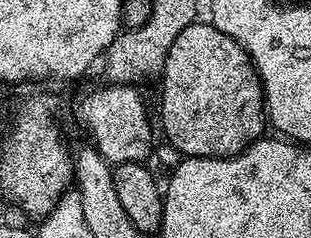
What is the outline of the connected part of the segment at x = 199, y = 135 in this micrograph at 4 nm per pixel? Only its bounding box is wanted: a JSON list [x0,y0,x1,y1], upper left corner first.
[161,21,268,159]

